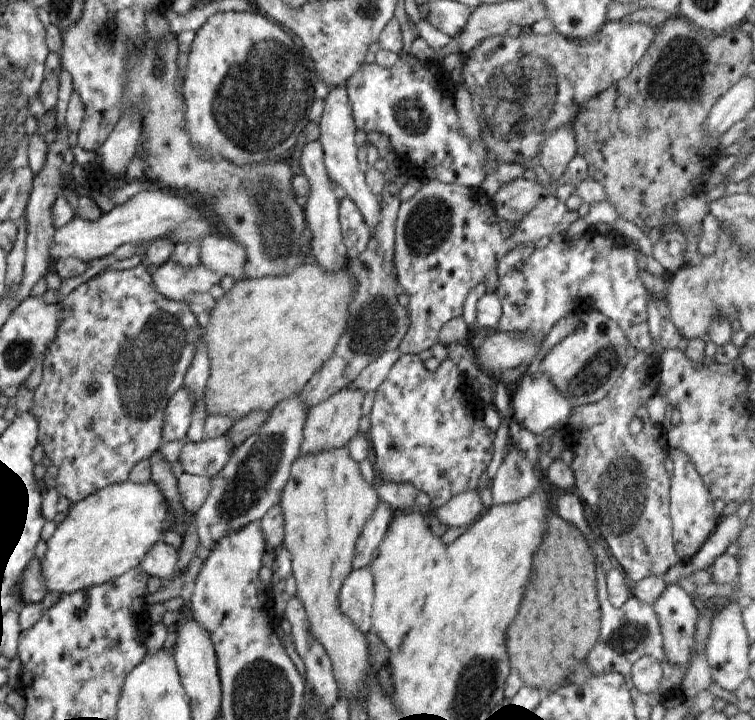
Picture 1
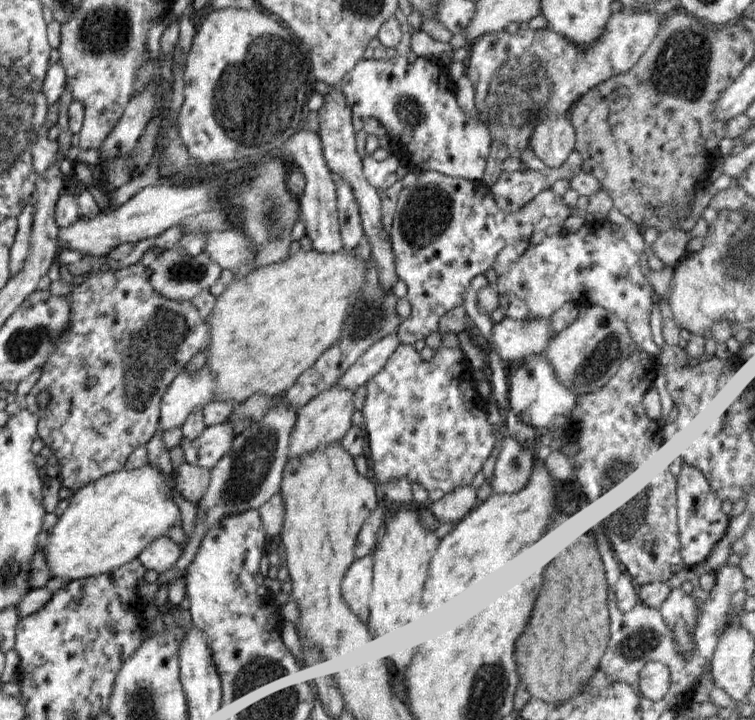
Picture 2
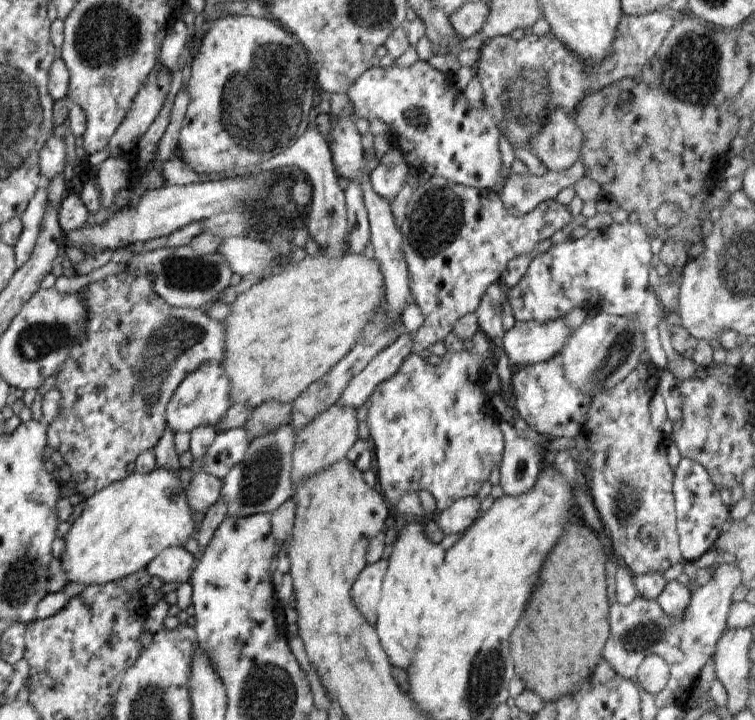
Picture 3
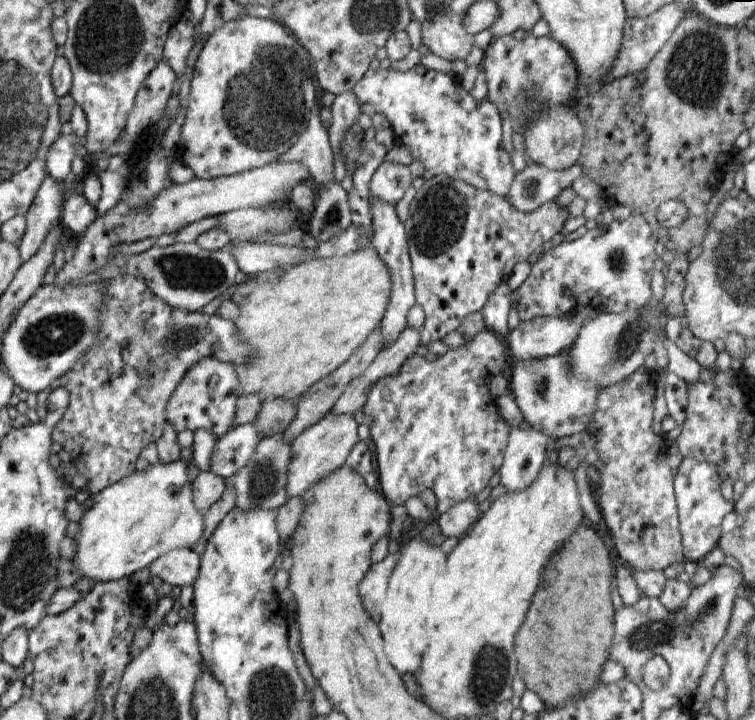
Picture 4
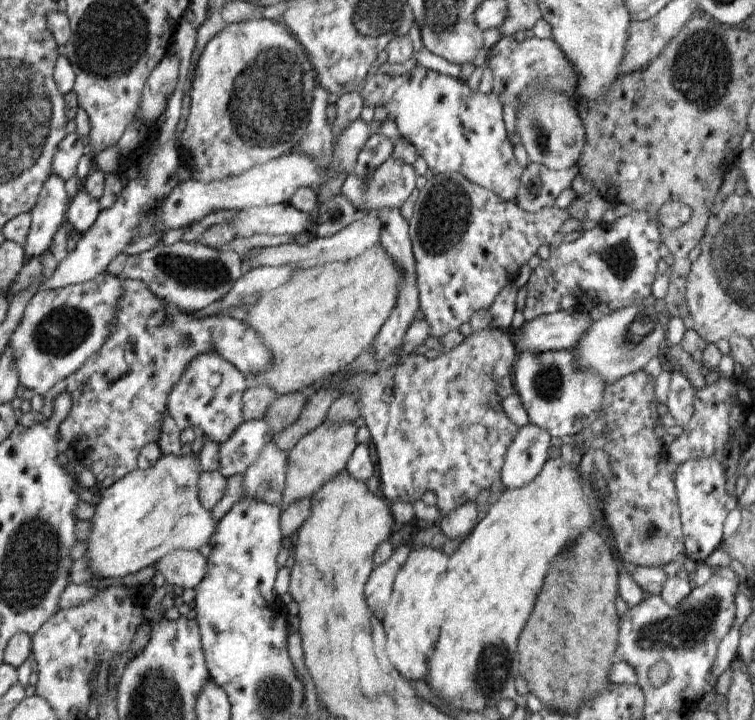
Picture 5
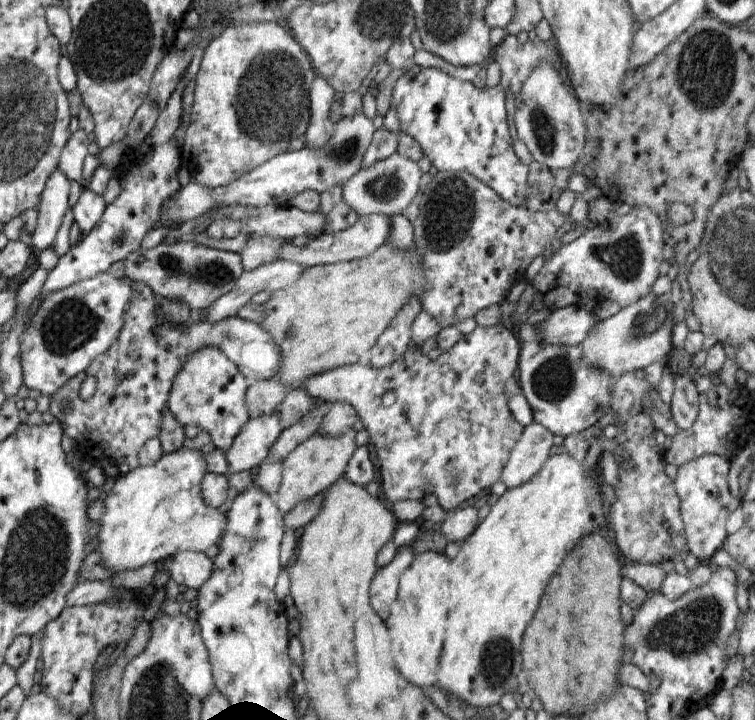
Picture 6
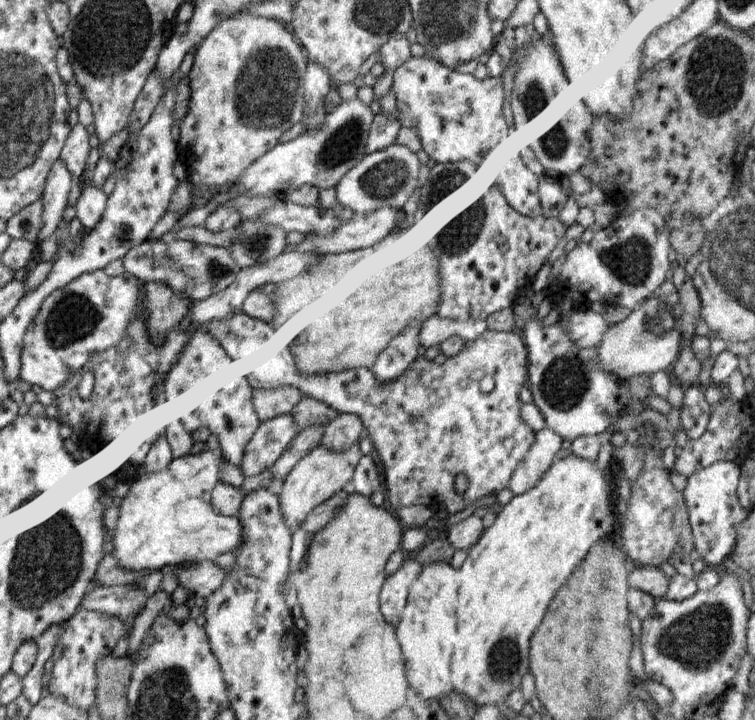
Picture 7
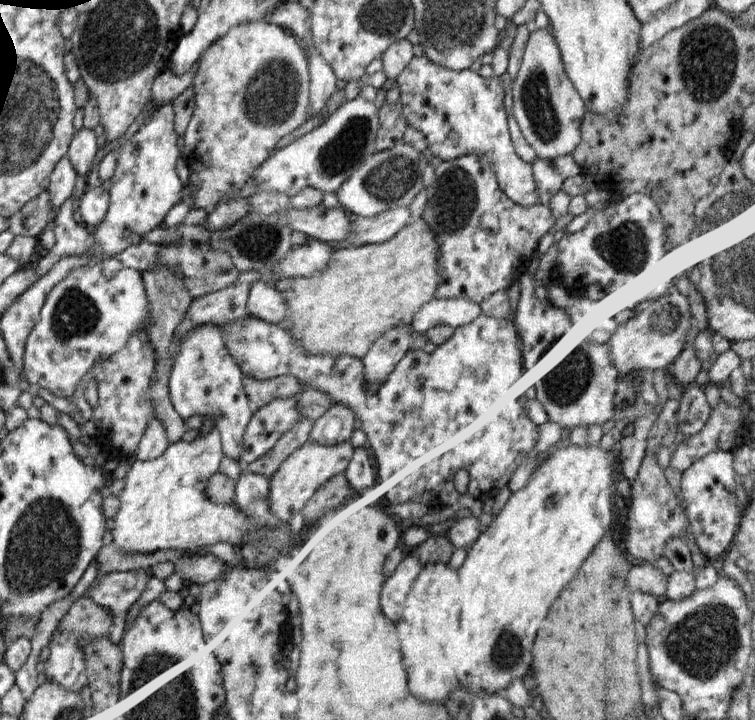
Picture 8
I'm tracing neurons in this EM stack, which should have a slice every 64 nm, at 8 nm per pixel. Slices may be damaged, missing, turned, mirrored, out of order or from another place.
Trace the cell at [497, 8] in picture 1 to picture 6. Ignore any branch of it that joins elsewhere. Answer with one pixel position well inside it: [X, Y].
[528, 14]

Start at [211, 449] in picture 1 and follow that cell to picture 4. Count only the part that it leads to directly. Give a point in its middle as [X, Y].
[236, 448]

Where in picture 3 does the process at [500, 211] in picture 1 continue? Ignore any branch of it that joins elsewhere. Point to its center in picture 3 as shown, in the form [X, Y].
[522, 194]

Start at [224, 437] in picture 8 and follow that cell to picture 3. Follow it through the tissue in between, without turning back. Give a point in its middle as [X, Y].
[203, 399]

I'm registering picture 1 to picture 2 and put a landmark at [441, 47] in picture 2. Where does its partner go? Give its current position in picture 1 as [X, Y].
[445, 52]

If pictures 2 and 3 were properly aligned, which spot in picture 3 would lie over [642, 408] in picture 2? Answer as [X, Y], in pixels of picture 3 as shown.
[646, 414]

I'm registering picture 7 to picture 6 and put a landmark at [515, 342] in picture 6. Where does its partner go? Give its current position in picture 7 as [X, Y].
[520, 349]

